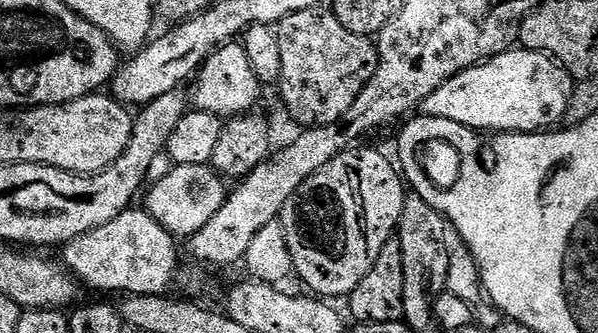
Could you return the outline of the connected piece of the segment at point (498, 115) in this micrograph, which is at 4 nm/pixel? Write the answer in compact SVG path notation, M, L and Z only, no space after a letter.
M505 48L499 54L495 54L492 58L485 58L484 61L476 63L474 66L468 66L465 70L460 70L452 78L446 79L440 86L434 88L422 100L424 106L423 113L429 118L441 118L442 120L454 120L454 124L462 124L466 128L477 132L519 132L521 134L530 134L541 129L540 126L548 118L548 113L559 104L564 98L564 78L566 74L557 63L553 62L546 54L539 54L537 50L525 50L523 48Z

